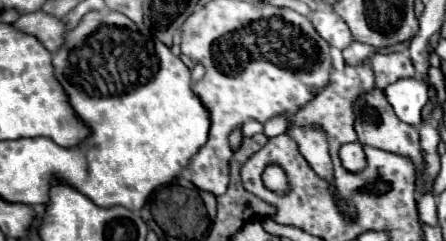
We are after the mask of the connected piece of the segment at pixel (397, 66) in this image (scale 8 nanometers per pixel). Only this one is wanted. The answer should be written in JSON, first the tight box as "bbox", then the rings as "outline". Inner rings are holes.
{"bbox":[372,52,416,88],"outline":[[[400,52],[392,54],[374,54],[372,56],[372,68],[376,74],[376,86],[386,88],[388,84],[400,80],[400,78],[412,78],[416,76],[416,70],[408,56]]]}

